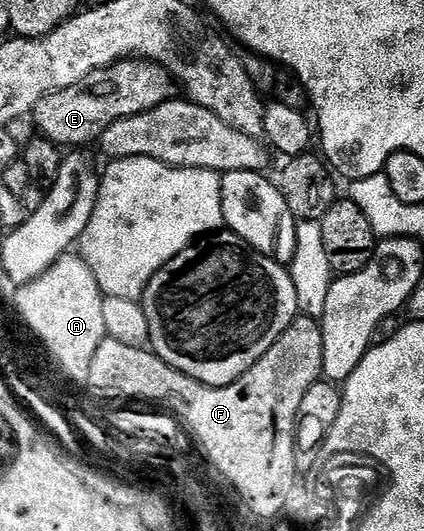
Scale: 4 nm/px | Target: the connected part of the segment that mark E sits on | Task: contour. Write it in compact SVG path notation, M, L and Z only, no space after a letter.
M133 58L130 60L119 60L117 64L112 64L109 68L94 70L78 86L58 90L46 98L42 98L35 109L30 113L30 120L36 123L36 128L43 139L59 146L64 150L72 150L77 146L88 146L91 142L99 141L105 128L109 128L115 120L130 118L134 114L142 114L146 110L154 110L154 106L164 104L167 100L173 99L172 84L174 88L174 77L167 67L150 60Z

